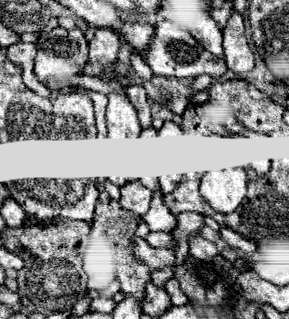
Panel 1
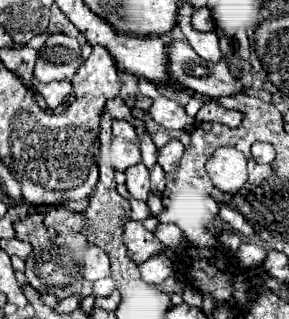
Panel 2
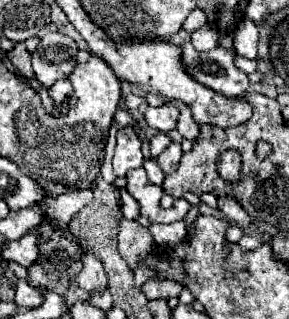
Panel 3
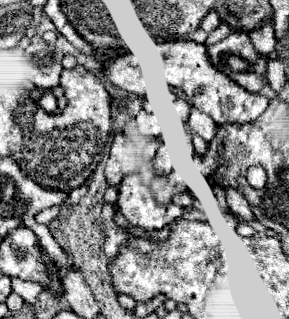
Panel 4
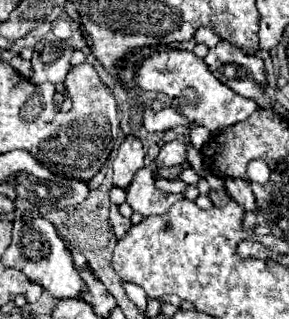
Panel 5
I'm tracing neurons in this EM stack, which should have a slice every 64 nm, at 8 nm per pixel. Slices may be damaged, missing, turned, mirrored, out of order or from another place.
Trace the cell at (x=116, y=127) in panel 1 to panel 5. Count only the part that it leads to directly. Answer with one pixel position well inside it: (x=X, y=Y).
(x=129, y=161)

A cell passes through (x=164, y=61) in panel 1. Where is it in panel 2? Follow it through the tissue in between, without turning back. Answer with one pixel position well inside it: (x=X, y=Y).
(x=214, y=79)

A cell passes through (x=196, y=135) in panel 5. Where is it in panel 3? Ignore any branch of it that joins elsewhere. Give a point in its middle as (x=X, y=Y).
(x=186, y=127)

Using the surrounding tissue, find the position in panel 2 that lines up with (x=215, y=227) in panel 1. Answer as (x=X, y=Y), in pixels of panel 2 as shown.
(x=215, y=213)

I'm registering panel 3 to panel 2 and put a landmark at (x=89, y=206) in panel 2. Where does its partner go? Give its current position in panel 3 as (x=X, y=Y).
(x=87, y=206)

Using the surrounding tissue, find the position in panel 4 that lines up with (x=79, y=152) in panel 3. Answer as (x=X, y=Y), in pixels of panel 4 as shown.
(x=72, y=156)

